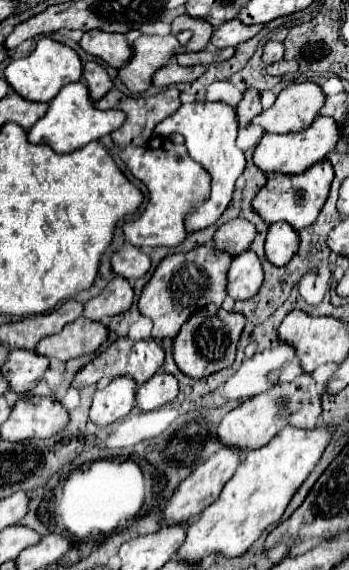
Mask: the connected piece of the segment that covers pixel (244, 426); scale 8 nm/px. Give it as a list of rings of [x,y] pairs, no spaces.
[[[300,374],[288,384],[276,384],[270,390],[238,404],[222,418],[216,430],[216,436],[222,442],[222,446],[234,446],[236,450],[242,450],[242,452],[254,450],[254,448],[266,446],[288,424],[304,430],[312,430],[316,426],[320,412],[322,412],[322,406],[320,406],[320,394],[318,394],[316,382],[312,380],[310,374]]]

